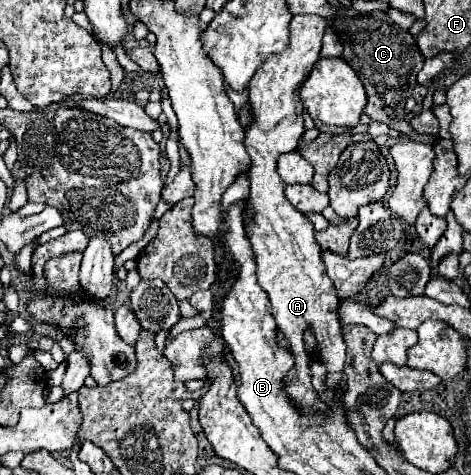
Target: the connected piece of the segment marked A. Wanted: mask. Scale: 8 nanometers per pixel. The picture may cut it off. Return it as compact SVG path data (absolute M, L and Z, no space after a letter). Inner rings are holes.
M293 16L289 26L289 46L267 58L257 74L249 82L249 108L251 124L245 128L245 148L251 156L249 182L251 194L245 208L245 234L253 246L257 260L257 280L267 292L271 302L271 314L277 322L277 330L283 332L289 342L289 352L295 358L293 368L285 376L285 392L303 416L331 416L333 408L321 400L317 390L311 386L311 364L321 362L327 368L325 386L329 390L341 390L343 364L345 364L345 342L341 338L339 322L339 298L333 290L331 278L325 272L321 260L321 248L315 240L315 230L307 216L299 212L283 194L285 182L277 174L277 158L285 152L295 152L301 140L303 128L303 106L299 100L299 88L311 74L313 64L319 60L321 38L325 32L325 18L321 16ZM305 330L315 332L317 352L307 352L303 334Z

